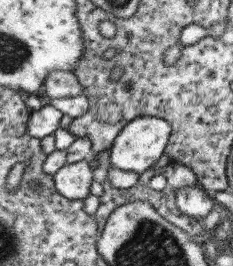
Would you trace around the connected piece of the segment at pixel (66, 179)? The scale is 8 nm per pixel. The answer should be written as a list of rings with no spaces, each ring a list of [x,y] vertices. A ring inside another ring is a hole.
[[[89,160],[65,165],[53,175],[55,189],[68,200],[83,201],[90,196],[93,176]]]

